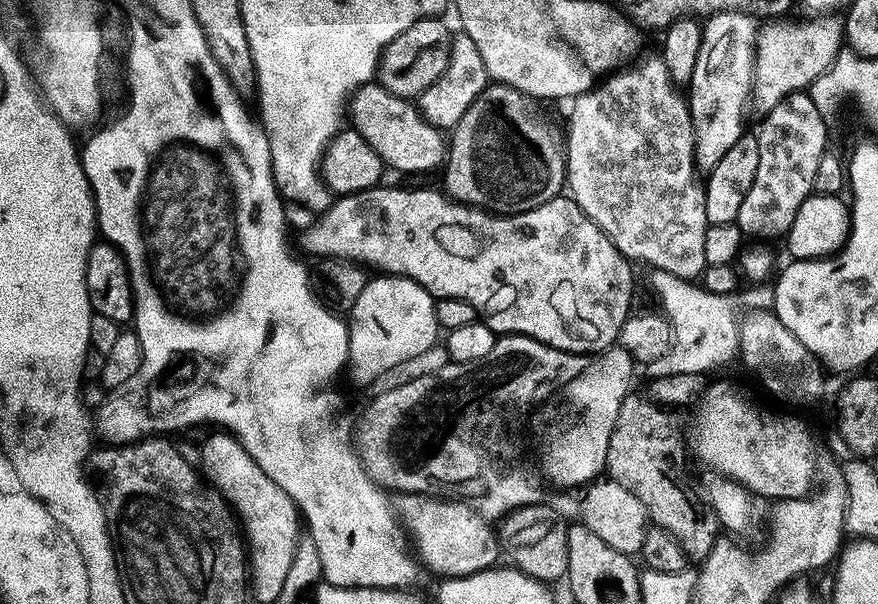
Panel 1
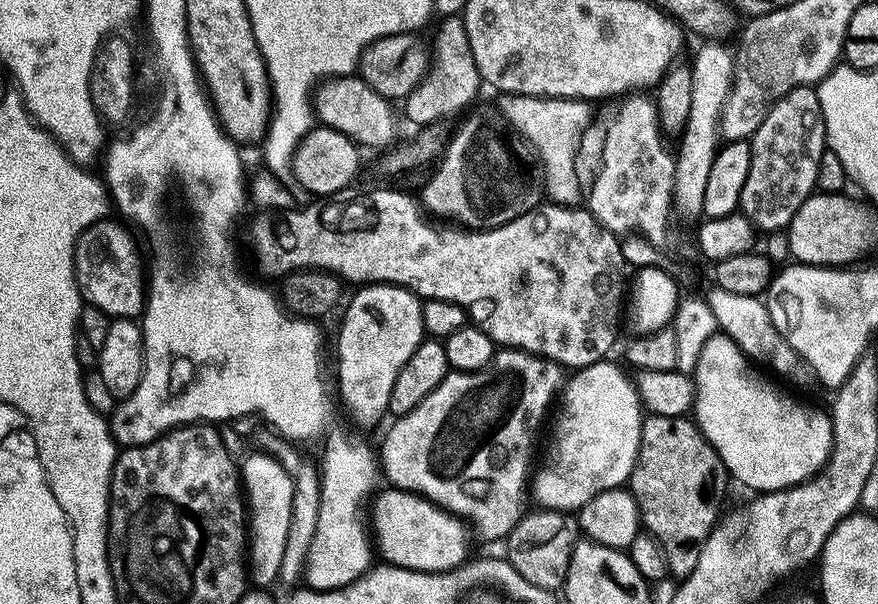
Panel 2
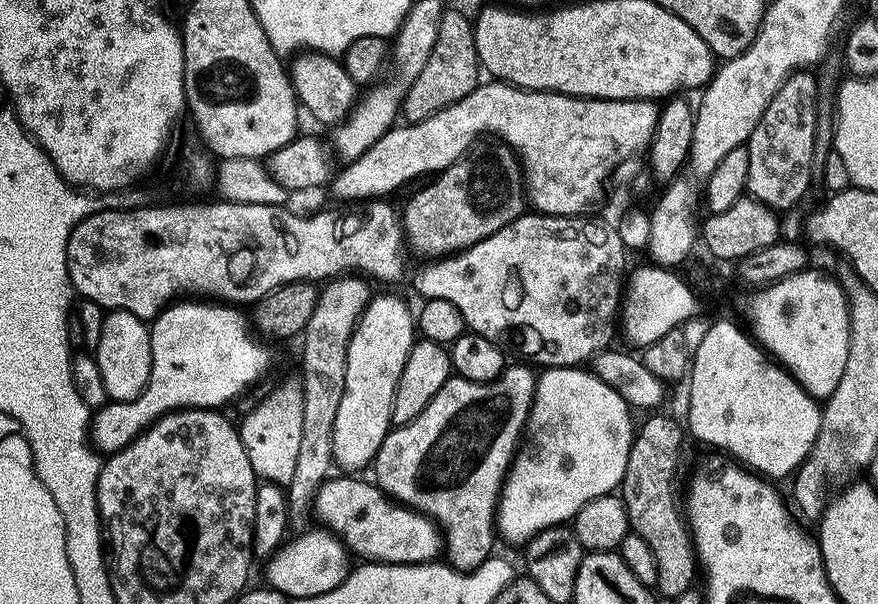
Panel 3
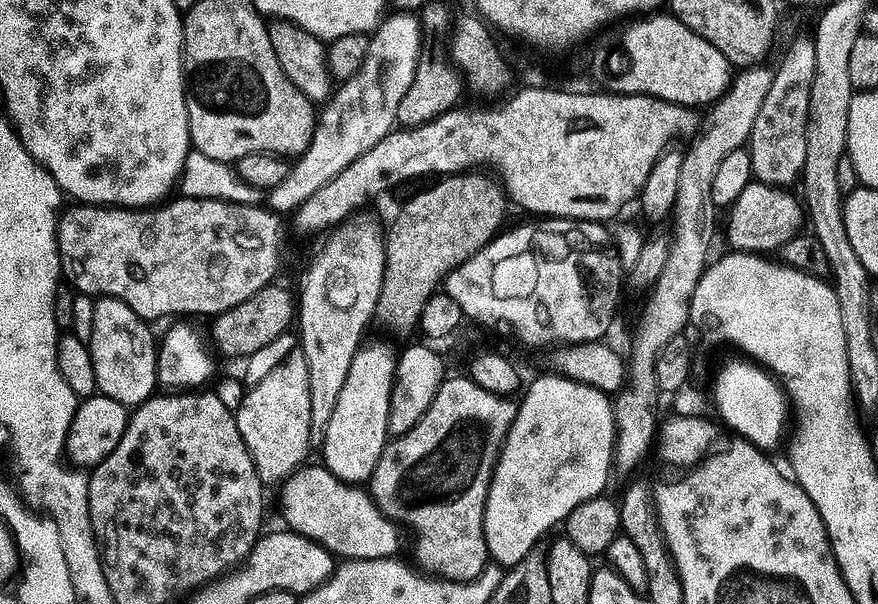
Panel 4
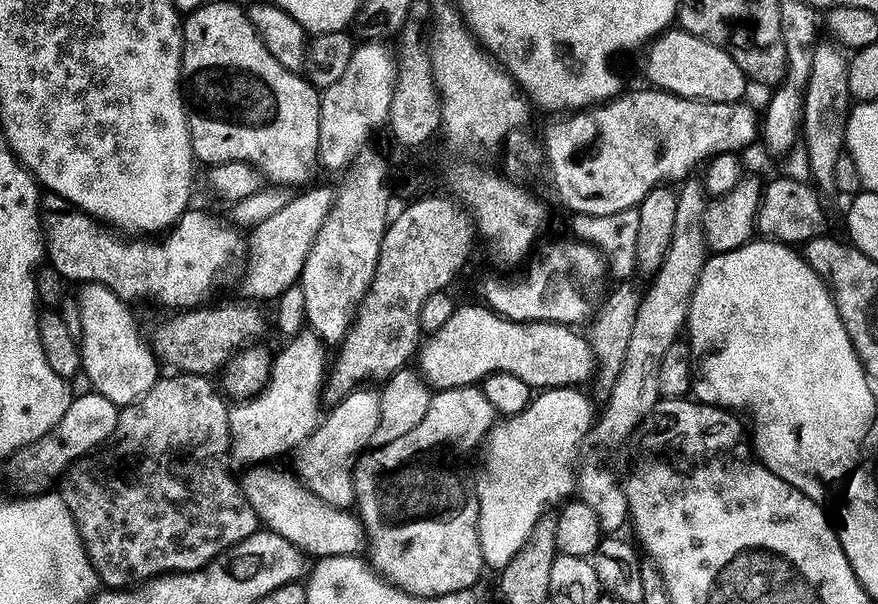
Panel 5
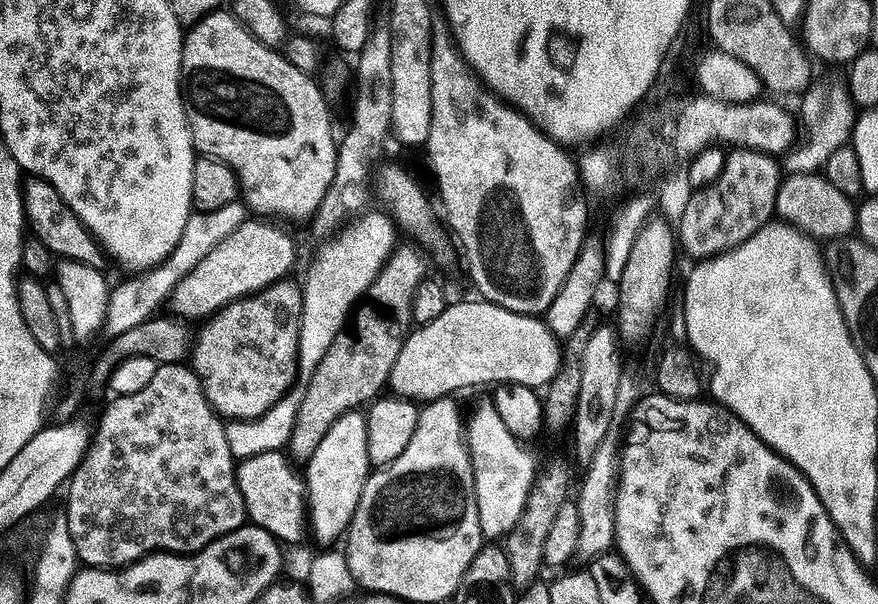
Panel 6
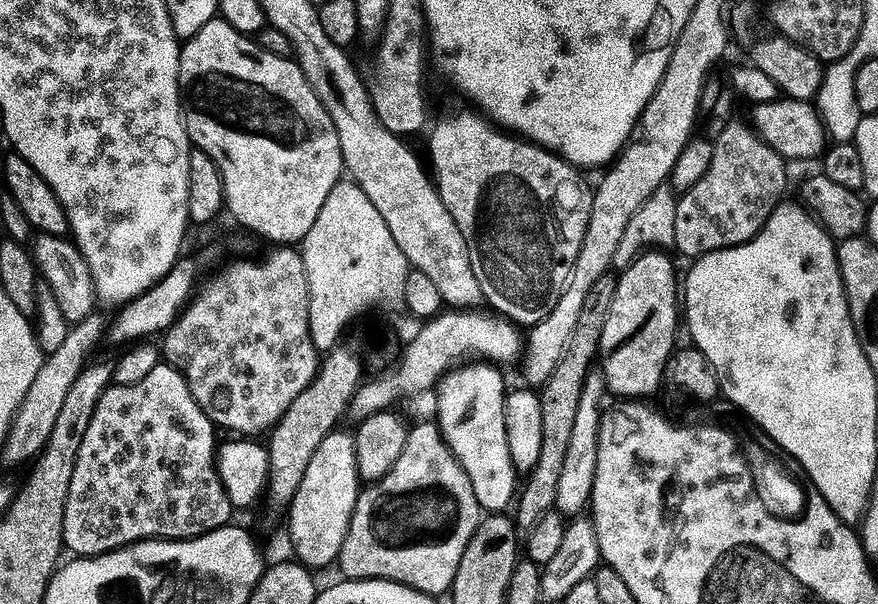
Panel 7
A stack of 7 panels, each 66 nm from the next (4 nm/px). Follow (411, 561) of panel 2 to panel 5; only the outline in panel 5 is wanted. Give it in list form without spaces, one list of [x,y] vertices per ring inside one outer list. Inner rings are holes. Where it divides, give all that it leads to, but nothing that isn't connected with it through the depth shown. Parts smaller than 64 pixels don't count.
[[[284,466],[257,467],[252,484],[250,480],[249,496],[261,525],[273,537],[290,542],[308,558],[360,556],[366,548],[366,537],[359,515],[329,502],[323,495],[320,497],[302,477],[280,467]]]

